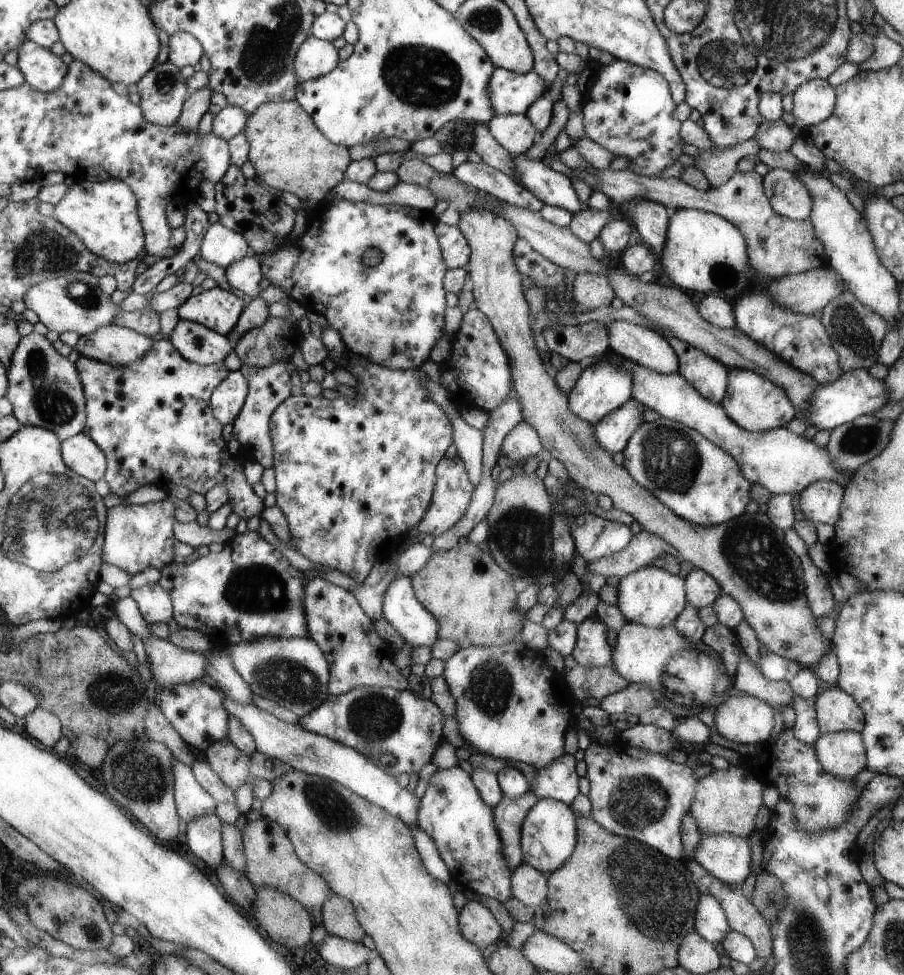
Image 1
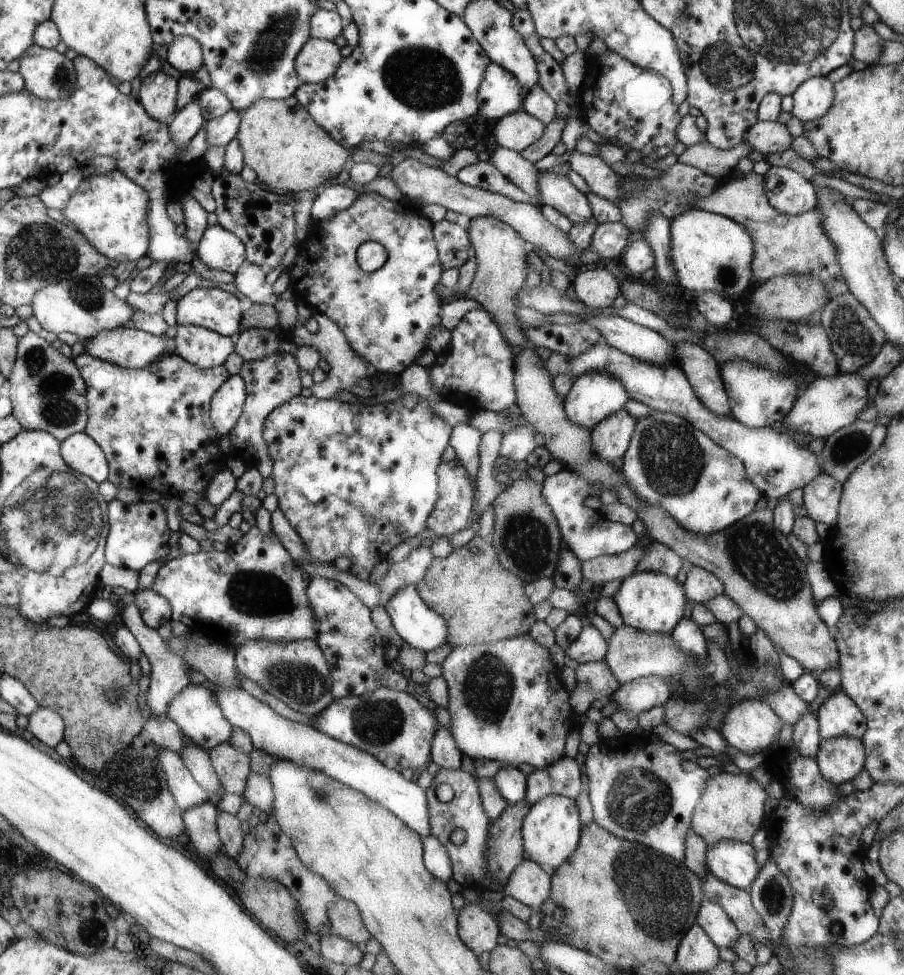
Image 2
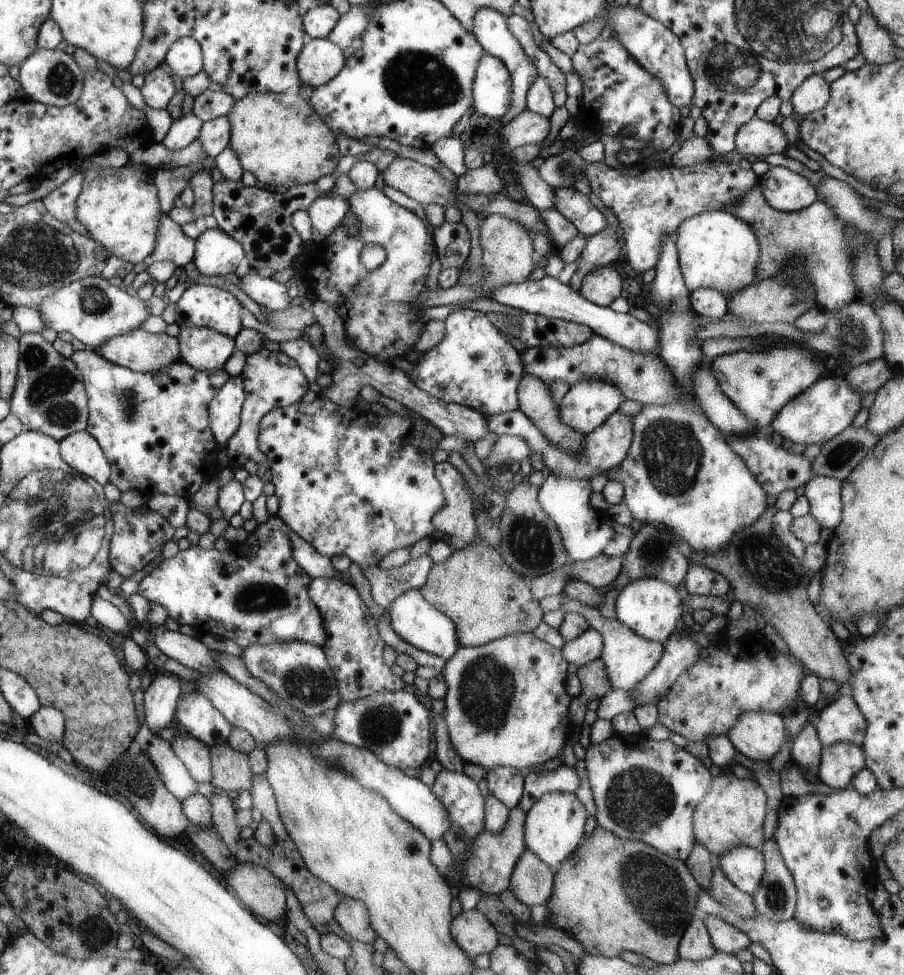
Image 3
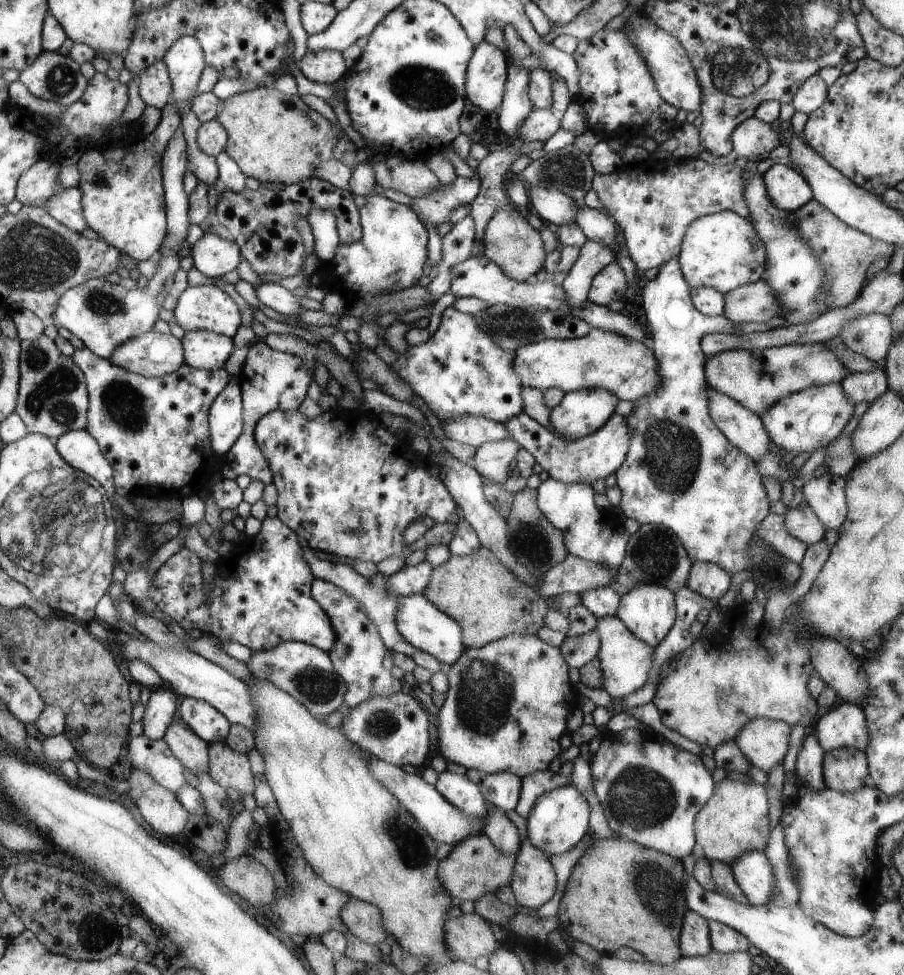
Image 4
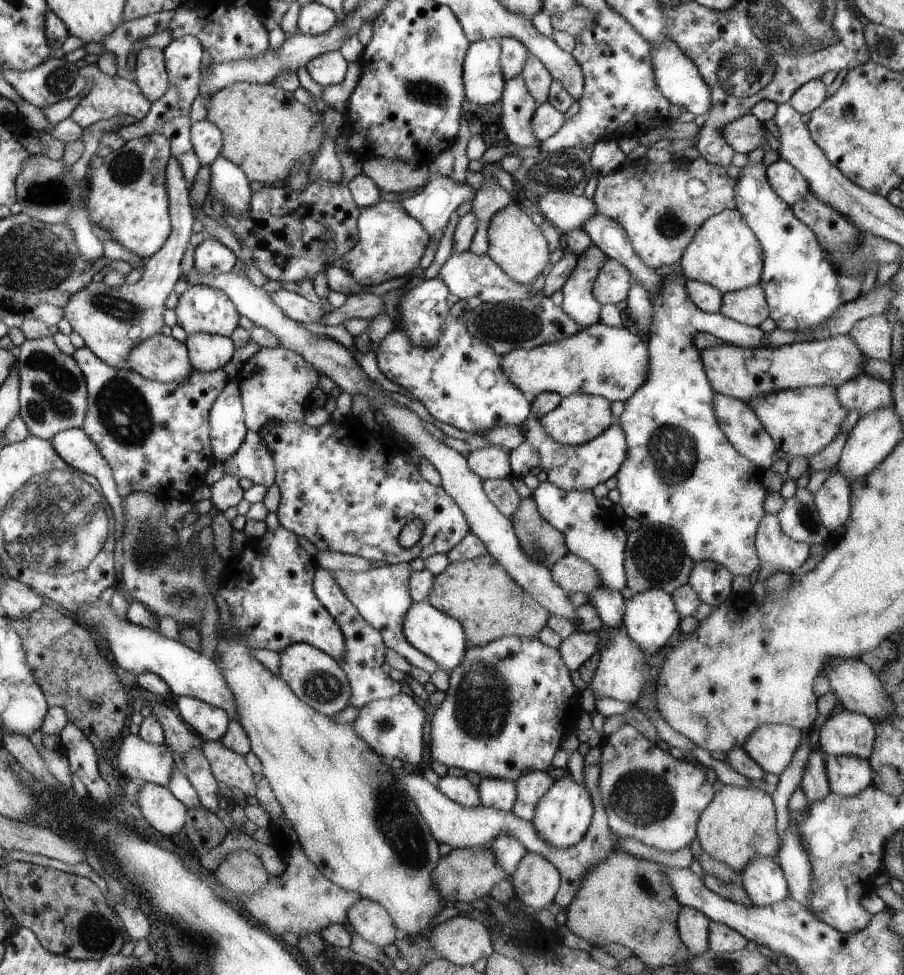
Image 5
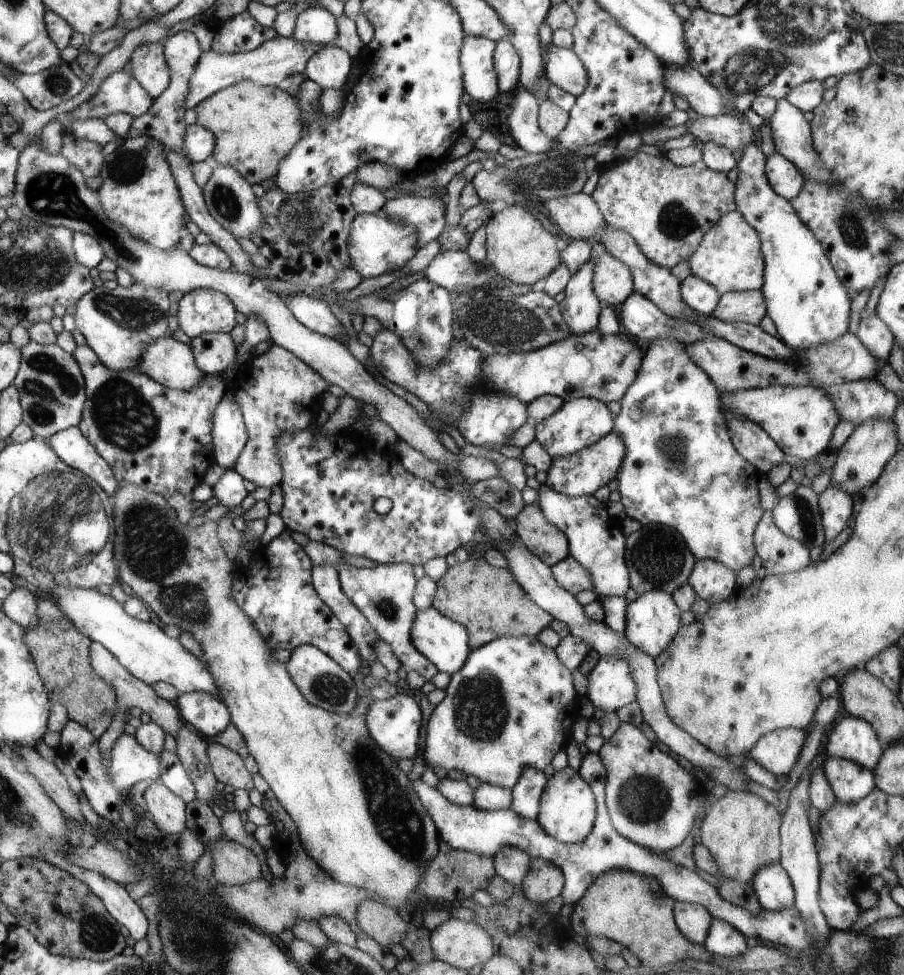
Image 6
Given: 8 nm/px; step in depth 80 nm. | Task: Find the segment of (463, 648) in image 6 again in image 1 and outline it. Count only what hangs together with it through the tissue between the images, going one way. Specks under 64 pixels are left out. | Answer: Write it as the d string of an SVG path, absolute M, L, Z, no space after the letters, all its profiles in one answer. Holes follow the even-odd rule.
M398 578L382 598L383 617L412 647L431 648L438 640L440 622L416 599L411 578Z

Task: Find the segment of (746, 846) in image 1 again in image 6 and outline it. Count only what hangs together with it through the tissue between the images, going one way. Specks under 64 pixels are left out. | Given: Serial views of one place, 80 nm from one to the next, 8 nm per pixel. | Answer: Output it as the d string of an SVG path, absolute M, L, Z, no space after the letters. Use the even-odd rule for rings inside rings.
M779 863L764 866L750 886L764 910L780 912L795 906L795 884Z

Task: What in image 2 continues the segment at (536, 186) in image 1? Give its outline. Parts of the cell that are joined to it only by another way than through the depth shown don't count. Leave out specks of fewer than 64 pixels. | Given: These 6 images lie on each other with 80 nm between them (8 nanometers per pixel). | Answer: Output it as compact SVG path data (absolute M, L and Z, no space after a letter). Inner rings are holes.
M538 171L538 182L538 192L542 194L544 205L565 215L573 224L596 220L587 196L582 194L569 178L550 174L548 171Z

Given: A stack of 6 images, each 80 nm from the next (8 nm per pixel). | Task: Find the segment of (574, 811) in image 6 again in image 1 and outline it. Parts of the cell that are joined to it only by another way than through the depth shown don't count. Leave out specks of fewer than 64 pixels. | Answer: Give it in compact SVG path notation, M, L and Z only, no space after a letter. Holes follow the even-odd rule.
M552 798L539 799L523 821L523 862L538 868L542 874L552 875L575 852L578 833L578 815L570 804Z

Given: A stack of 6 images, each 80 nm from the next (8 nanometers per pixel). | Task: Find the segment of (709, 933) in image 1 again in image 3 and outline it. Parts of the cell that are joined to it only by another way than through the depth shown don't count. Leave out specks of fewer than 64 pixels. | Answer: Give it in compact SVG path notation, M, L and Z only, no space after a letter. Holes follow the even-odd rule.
M710 914L710 916L703 916L704 926L710 932L711 942L714 944L716 950L725 954L736 953L742 949L749 949L751 938L744 934L743 931L738 930L734 926L730 926L726 920Z

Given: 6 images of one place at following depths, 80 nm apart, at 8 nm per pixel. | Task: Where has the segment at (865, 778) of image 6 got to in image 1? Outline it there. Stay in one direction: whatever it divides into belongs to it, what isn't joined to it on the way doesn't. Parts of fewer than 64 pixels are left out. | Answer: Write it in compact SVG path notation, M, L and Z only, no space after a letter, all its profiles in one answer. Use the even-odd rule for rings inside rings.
M858 732L821 734L814 750L822 770L836 778L854 779L866 769L866 752Z

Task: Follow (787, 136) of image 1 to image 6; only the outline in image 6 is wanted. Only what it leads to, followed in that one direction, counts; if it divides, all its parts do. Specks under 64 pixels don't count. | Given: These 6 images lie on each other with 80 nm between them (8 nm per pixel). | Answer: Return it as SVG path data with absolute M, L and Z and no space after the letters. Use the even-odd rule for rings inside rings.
M698 116L686 122L688 132L706 144L714 142L728 150L744 150L746 144L755 142L754 130L747 118L742 116Z

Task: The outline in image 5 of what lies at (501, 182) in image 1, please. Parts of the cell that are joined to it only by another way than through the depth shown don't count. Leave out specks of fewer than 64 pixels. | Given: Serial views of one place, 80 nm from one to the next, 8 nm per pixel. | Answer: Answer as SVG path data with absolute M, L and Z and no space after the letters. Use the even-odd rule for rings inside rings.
M433 174L422 192L404 198L400 204L412 218L419 220L427 234L434 236L448 225L452 212L474 196L474 190L466 182Z

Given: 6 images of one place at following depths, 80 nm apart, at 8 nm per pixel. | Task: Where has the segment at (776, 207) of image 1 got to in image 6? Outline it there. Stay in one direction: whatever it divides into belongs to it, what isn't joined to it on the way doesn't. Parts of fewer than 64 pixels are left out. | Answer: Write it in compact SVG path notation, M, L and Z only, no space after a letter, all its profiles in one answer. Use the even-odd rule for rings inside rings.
M778 150L765 156L766 178L774 192L790 201L796 198L804 186L804 176L788 158L784 158Z

